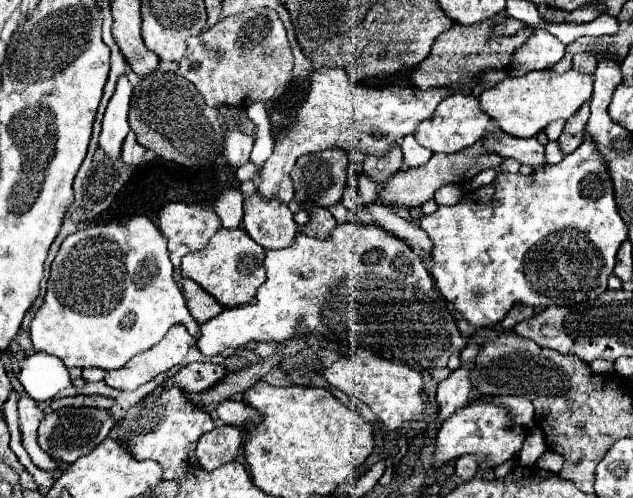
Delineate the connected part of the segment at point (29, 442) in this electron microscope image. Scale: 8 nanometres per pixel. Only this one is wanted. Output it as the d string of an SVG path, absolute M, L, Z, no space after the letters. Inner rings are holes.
M19 394L19 432L21 432L21 444L27 450L27 454L31 456L33 464L43 468L43 470L55 470L57 464L53 464L49 460L49 456L45 456L45 452L41 452L39 444L37 444L37 424L39 418L45 418L45 412L37 408L35 400L27 400L27 394Z

